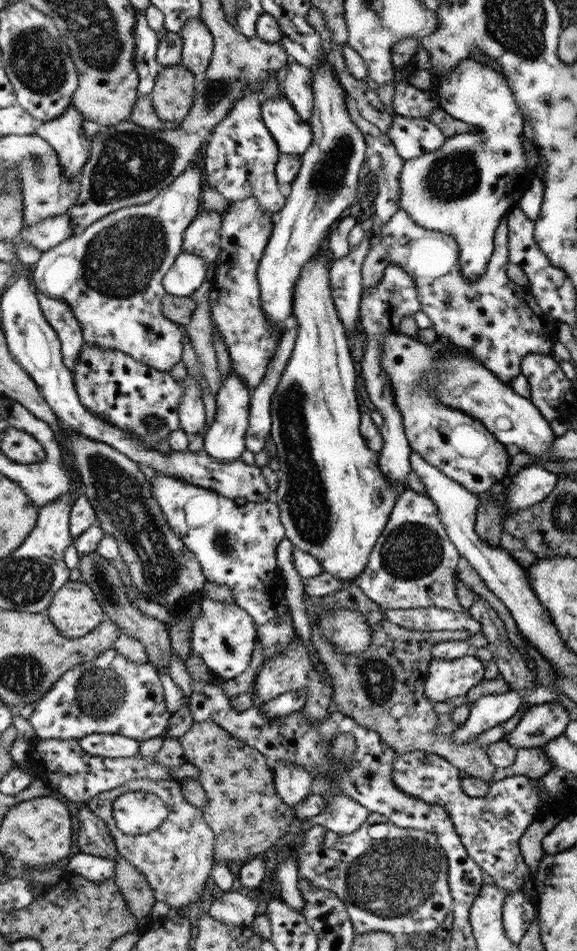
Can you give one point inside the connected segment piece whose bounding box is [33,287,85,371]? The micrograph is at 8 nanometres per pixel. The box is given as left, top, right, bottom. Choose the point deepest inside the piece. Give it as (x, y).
(60, 316)

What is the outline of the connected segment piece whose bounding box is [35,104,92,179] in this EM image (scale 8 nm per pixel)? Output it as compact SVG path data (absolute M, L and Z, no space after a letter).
M72 104L60 118L38 123L35 127L36 134L54 146L59 154L63 173L69 179L79 176L92 148L91 140L82 129L84 120L84 116Z

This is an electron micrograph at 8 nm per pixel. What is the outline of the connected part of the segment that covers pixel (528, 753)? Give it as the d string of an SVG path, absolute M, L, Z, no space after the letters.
M542 747L516 748L515 760L512 767L497 768L493 780L499 781L514 775L526 775L528 778L540 778L552 770L552 762Z

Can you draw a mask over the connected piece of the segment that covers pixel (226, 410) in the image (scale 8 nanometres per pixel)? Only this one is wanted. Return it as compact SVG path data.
M235 370L224 379L222 387L219 388L216 396L217 413L212 422L211 429L206 431L204 436L204 451L212 459L222 462L237 461L246 451L245 436L249 428L248 402L251 401L252 388L235 374Z

